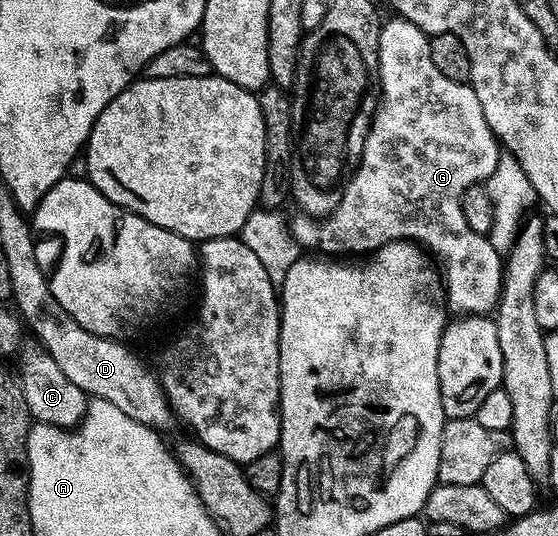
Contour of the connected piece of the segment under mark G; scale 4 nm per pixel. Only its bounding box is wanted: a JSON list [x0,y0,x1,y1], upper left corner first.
[319,16,505,316]

